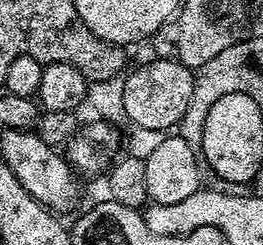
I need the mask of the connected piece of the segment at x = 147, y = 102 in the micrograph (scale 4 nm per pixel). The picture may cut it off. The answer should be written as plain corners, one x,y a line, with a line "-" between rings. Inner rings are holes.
154,57
151,63
146,63
125,76
121,114
130,118
130,123
135,127
164,132
177,128
189,103
193,101
194,74
191,68
177,63
175,59

